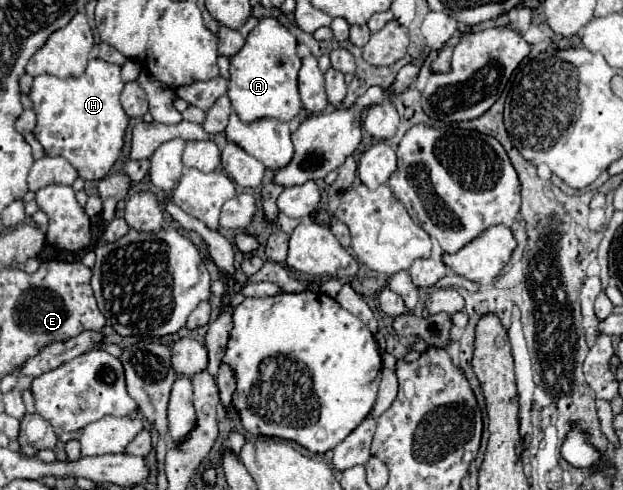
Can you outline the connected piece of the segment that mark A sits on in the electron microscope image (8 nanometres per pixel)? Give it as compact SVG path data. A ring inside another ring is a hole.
M262 18L248 34L244 48L234 54L234 58L230 58L228 98L232 102L232 110L242 122L254 122L258 118L278 118L282 122L290 122L300 114L300 56L296 46L298 40L286 26L282 26L276 18Z

